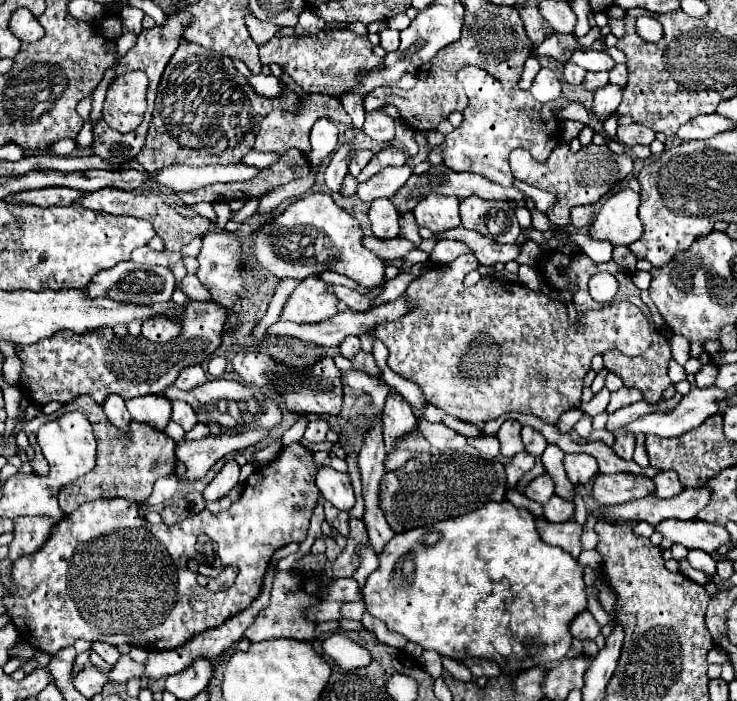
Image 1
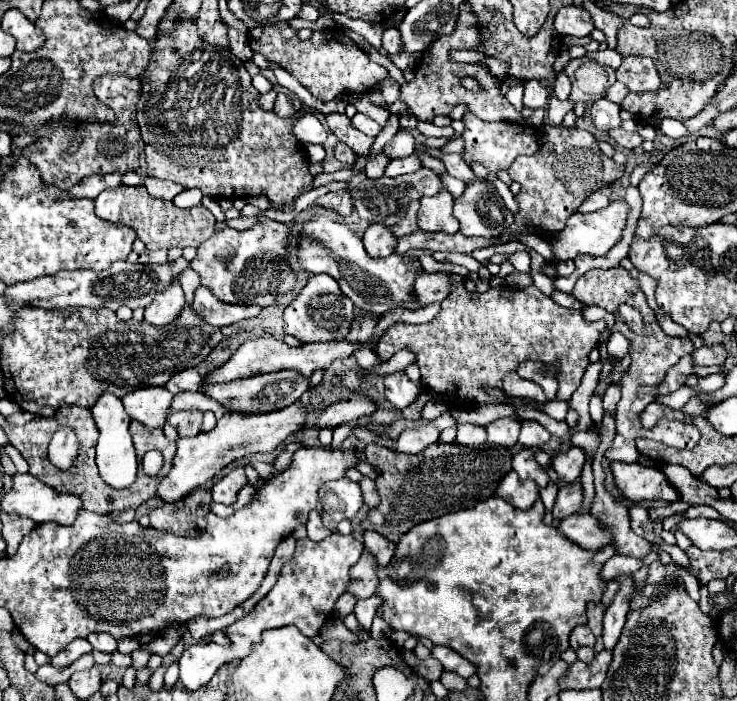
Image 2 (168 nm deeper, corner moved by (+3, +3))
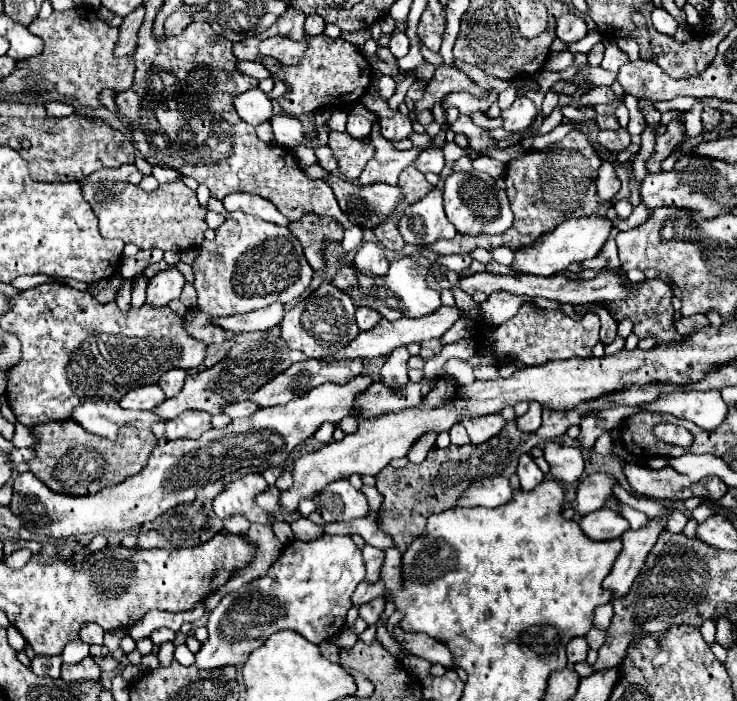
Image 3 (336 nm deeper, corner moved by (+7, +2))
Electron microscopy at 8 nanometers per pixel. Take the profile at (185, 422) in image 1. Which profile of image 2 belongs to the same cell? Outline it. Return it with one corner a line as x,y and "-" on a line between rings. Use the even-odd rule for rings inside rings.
182,410
182,412
174,412
168,418
168,424
174,426
182,438
186,438
186,436
200,434
202,418
204,418
204,414
198,410

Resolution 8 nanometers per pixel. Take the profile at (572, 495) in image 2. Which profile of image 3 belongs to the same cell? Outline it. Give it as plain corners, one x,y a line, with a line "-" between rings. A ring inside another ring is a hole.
592,473
578,483
574,497
574,511
580,515
588,515
604,507
606,497
612,493
614,479
604,473

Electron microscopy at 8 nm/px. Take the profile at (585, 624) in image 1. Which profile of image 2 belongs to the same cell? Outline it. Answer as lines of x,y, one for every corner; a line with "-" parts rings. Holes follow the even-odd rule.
576,626
574,632
570,634
570,648
572,648
572,650
578,650
580,646
590,646
590,648
592,648
594,642
596,642
596,638
594,638
594,634
590,632
588,626

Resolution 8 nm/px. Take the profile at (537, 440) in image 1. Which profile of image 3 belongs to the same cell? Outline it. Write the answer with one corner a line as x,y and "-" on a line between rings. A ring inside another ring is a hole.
530,403
528,413
516,419
518,429
524,431
524,433
534,433
534,431
538,431
538,427
540,427
540,423
542,423
542,421
540,421
540,415
542,415
542,407
540,407
538,403

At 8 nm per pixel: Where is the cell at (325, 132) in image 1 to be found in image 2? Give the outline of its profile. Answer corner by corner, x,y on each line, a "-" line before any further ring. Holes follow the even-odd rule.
308,112
304,114
302,118
298,118
294,124
292,124
292,132
296,136
298,142
312,142
312,144
324,144
326,142
326,136
328,136
328,130
320,124
320,120
316,118
316,114

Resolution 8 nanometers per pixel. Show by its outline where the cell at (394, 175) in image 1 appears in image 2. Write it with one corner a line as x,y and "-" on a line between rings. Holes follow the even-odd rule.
418,152
406,156
406,158
396,158
388,164
384,176
400,176
400,174
410,174
410,172
416,172
418,168
422,168
422,162
420,162
420,156

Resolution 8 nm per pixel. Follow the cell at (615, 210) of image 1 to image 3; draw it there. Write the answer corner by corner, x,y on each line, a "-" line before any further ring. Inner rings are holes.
590,215
590,217
580,217
580,219
566,219
552,233
542,235
534,245
516,249
512,267
520,273
544,275
544,277
556,275
560,271
566,271
570,263
578,263
578,261
596,257
598,251
602,249
602,245
606,243
610,231
612,231
612,223
608,217

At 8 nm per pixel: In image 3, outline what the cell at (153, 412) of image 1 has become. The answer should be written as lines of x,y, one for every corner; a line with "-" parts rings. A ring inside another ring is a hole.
148,385
148,387
138,387
136,391
128,391
124,399
120,399
122,409
134,409
134,411
146,411
146,409
156,409
162,405
166,399
164,391
160,385

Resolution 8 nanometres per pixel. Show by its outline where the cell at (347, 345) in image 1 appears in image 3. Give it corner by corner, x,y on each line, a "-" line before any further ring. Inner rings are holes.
360,307
360,309
356,309
356,323
358,323
360,331
372,329
380,319
382,319
380,313
376,313
376,311
370,309
370,307

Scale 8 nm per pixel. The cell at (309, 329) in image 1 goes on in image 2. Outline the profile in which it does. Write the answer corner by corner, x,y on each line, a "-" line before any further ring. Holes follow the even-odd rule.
422,272
420,278
416,278
416,296
428,306
432,302
442,302
452,292
452,286
452,272

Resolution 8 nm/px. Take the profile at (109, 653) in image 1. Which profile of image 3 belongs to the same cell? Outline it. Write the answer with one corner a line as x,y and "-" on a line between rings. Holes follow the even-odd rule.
88,623
80,631
80,639
88,645
102,645
104,643
104,629
100,629
96,623

